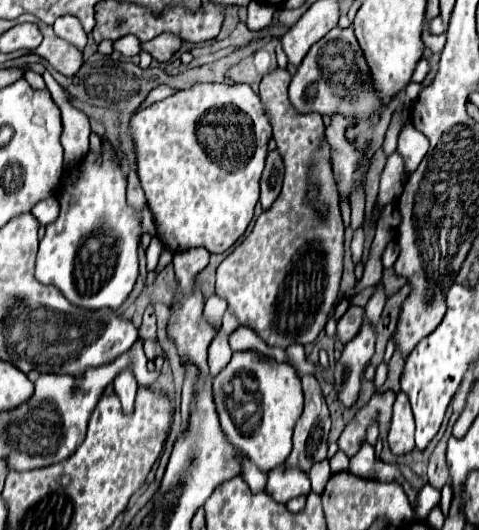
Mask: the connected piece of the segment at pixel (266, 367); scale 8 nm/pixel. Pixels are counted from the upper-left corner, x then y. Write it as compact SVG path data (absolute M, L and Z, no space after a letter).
M252 351L234 353L228 367L214 377L214 401L228 441L260 471L268 473L288 459L292 451L292 429L302 413L300 377L290 365L276 363Z

